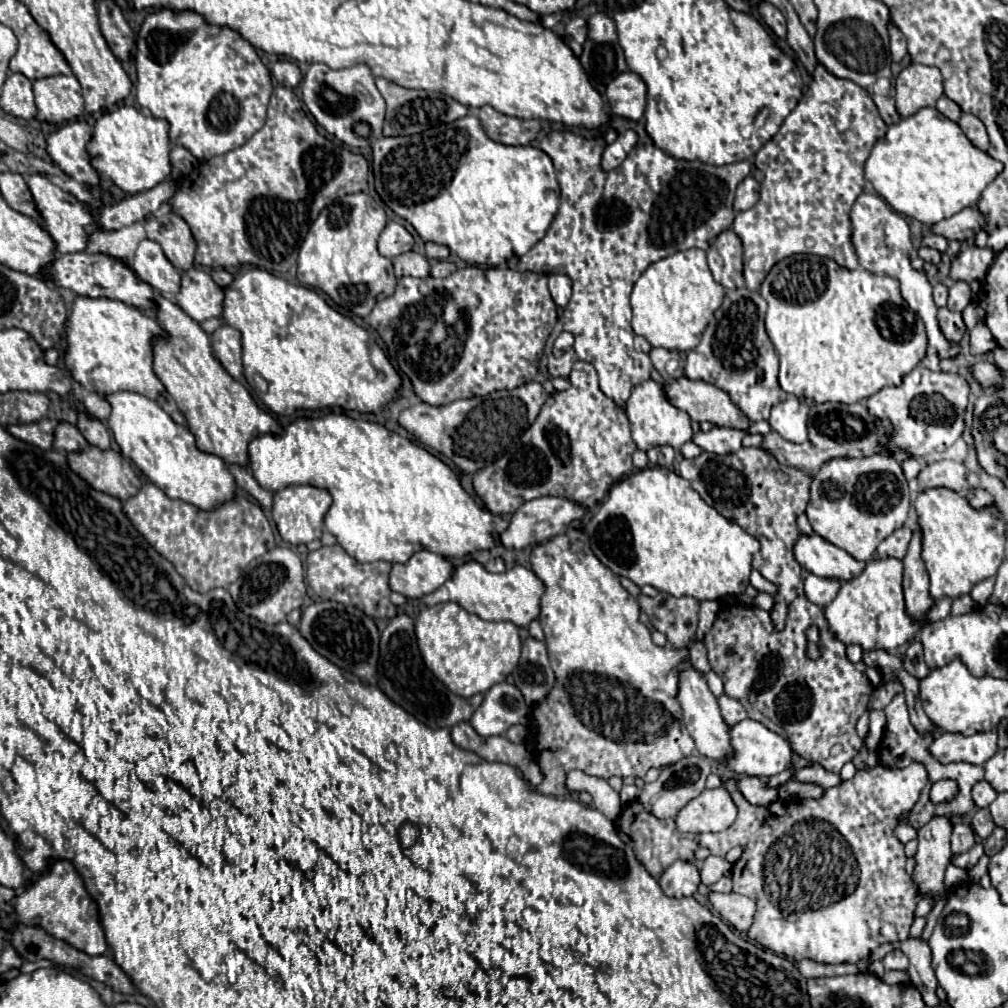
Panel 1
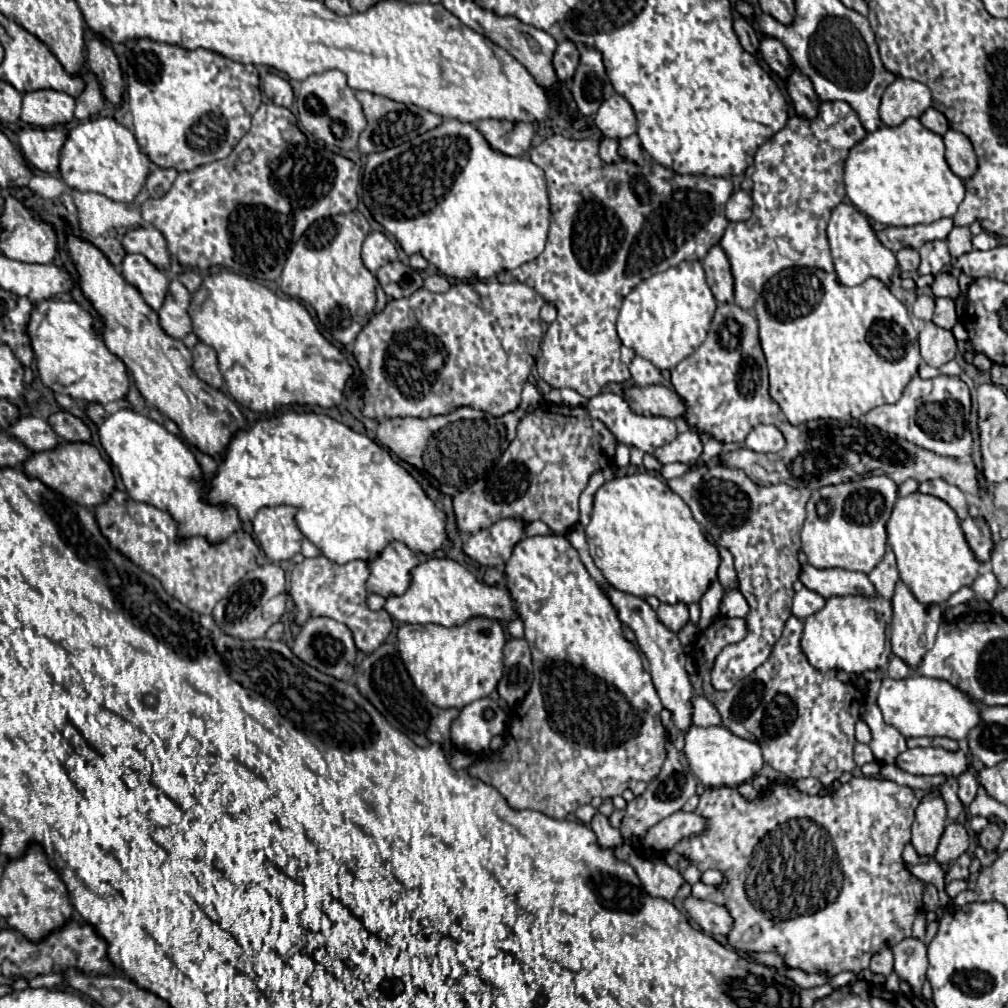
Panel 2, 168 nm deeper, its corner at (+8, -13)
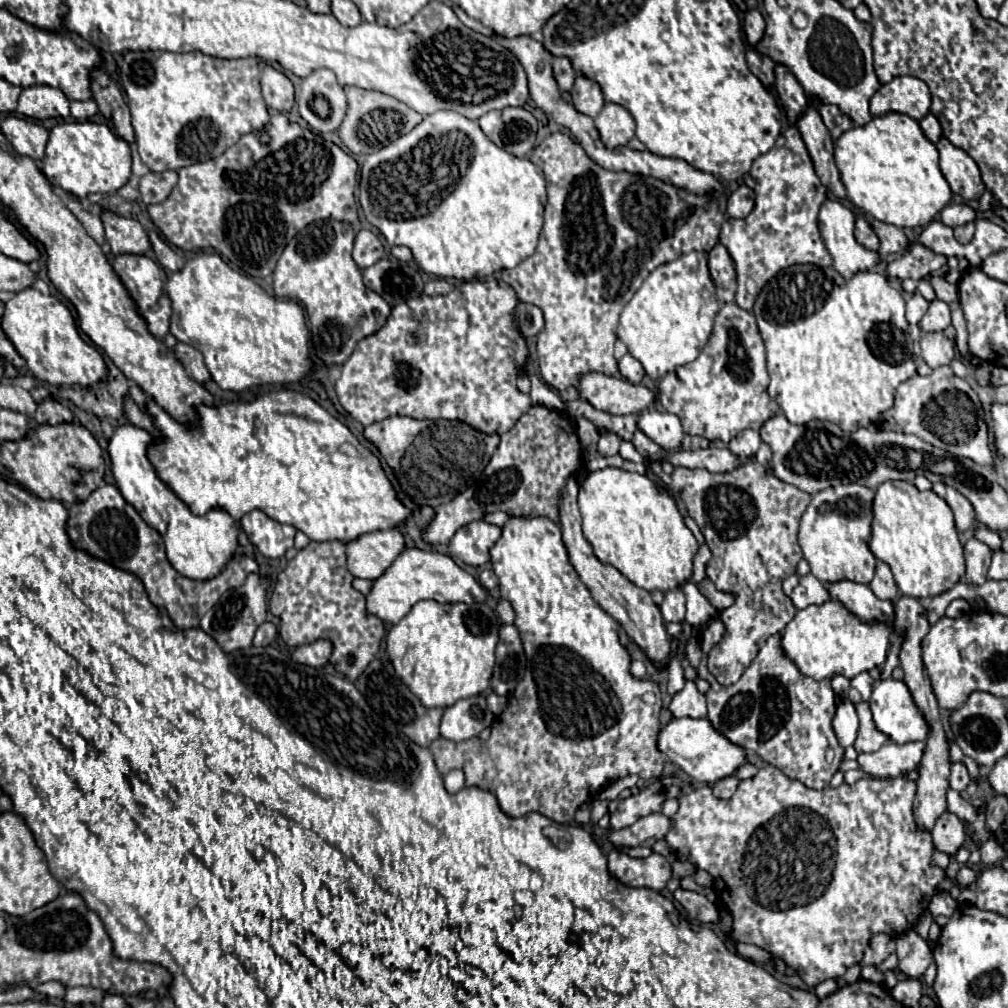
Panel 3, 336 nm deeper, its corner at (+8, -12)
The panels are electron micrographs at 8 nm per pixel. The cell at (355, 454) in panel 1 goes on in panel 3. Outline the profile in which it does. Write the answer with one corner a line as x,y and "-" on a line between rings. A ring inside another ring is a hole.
281,389
277,393
265,393
261,395
257,401
253,403
219,403
219,405
213,405
213,407
205,407
201,405
199,409
199,415
201,415
201,425
195,429
195,431
187,431
185,425
177,423
175,419
171,419
153,399
149,399
147,403
147,413
153,417
155,425
159,427
163,439
157,439
151,449
149,449
149,459
151,463
155,465
157,469
157,475
177,493
177,497
181,501
187,503
187,507
195,513
195,515
205,515
209,509
225,509
235,521
239,529
238,543
241,546
246,546
249,543
246,533
242,530
239,521
245,513
253,511
253,509
261,509
263,513
267,513
269,517
275,517
279,523
287,523
287,525
293,525
295,529
303,531
311,541
343,541
343,543
349,543
349,541
355,541
359,539
361,535
365,533
373,533
373,531
385,531
385,529
395,529
399,525
403,525
409,517
411,517
411,509
403,505
403,501
397,497
397,491
395,487
391,485
391,481
387,479
381,463
379,463
379,457
373,455
367,447
363,447
359,443
359,439
347,429
347,425
343,425
339,419
335,419
333,415
329,415
321,405
317,405
311,397
305,397
297,391
289,391
289,389
-
345,443
351,443
355,449
341,449
341,445

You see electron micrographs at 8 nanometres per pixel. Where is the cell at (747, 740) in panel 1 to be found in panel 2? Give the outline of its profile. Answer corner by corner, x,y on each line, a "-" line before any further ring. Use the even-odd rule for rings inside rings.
691,726
689,730
685,730
683,756
685,756
691,772
709,788
715,788
715,786
735,788
743,782
751,782
753,776
763,766
761,748
755,742
749,742
749,740
743,740
743,738
731,734
723,726
713,726
713,728

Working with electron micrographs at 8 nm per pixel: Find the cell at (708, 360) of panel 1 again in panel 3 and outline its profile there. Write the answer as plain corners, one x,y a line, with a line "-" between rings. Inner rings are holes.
725,303
715,317
713,333
699,357
661,379
659,401
665,411
681,419
687,435
729,443
743,429
759,431
767,419
779,413
779,405
769,397
767,385
769,375
765,367
765,347
755,315
741,309
737,303

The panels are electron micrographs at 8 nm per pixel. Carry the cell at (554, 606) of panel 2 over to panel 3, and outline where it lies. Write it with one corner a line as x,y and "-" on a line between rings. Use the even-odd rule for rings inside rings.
511,517
505,527
503,527
503,535
501,539
495,543
495,547
491,549
491,565
495,575
499,577
499,591
501,597
507,599
513,609
515,609
515,627
519,629
523,647
525,647
525,655
527,655
527,673
523,677
523,681
517,685
517,693
513,693
513,697
509,699
507,709
497,717
497,721
491,727
491,737
487,741
481,739
469,739
465,743
453,743
449,739
435,739
431,743
431,751
435,755
435,763
437,769
441,771
441,775
447,775
451,769
461,769
465,773
465,785
471,787
481,787
487,791
493,791
501,809
509,815
509,817
521,817
525,813
537,811
543,813
545,817
561,823
561,825
569,825
573,823
573,815
575,809
583,803
589,803
603,787
607,787
609,783
627,777
627,775
637,775
641,779
653,779
659,777
663,773
663,765
665,765
665,757
663,753
657,749
657,737
659,737
659,713
661,713
661,693
655,681
649,679
635,679
629,671
631,667
631,655
629,651
619,643
619,623
609,617
591,597
589,589
583,585
583,581
579,579
577,571
573,569
573,565
569,563
569,555
567,555
567,547
561,539
561,529
545,519
545,517
537,517
537,519
523,519
523,517

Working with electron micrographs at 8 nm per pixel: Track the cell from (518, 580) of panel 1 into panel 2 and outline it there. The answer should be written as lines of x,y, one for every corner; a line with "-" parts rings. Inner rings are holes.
429,558
411,572
411,584
401,596
387,596
383,606
393,620
401,624
441,624
457,626
473,616
487,616
495,620
509,622
517,618
513,600
507,590
479,582
467,568
451,558

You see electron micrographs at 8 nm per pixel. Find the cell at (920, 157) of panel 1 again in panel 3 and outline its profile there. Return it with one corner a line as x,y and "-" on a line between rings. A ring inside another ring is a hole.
889,113
873,117
863,127
849,129
835,143
835,163
849,201
869,213
873,219
895,227
927,227
953,199
953,191
939,169
937,147
925,137
919,123
909,115

